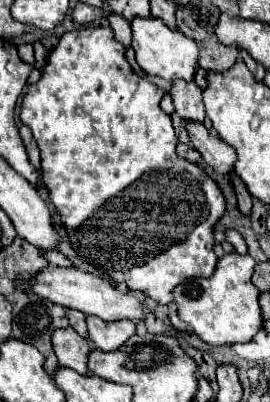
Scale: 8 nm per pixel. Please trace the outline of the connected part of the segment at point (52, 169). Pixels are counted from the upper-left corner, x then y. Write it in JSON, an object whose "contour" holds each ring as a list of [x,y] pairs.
{"contour":[[[81,27],[65,33],[59,43],[51,49],[45,67],[41,69],[41,79],[35,85],[27,87],[27,93],[21,103],[21,123],[27,125],[41,149],[41,169],[43,169],[43,183],[49,191],[49,201],[59,211],[61,221],[65,225],[67,237],[75,253],[93,265],[95,269],[101,269],[105,275],[111,275],[111,281],[117,285],[127,285],[133,293],[143,293],[151,299],[155,299],[161,305],[167,305],[173,301],[173,289],[177,283],[185,281],[187,277],[209,277],[215,271],[217,255],[213,253],[213,227],[219,221],[219,217],[225,213],[225,199],[217,187],[217,183],[195,163],[189,163],[181,159],[175,153],[177,135],[171,123],[171,117],[163,113],[159,107],[165,91],[147,81],[145,77],[139,77],[125,57],[125,45],[115,39],[111,27]]]}

